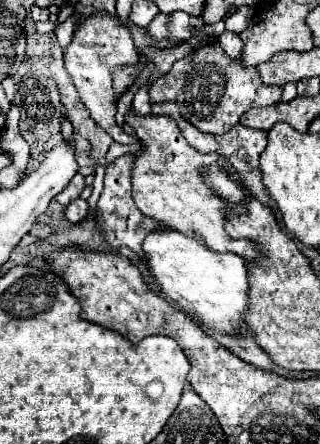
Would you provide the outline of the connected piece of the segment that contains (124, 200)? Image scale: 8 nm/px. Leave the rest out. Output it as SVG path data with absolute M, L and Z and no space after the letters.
M126 153L122 157L118 157L114 163L110 163L106 167L106 175L104 175L104 191L100 195L100 201L98 201L98 223L102 227L102 233L106 237L106 241L118 249L118 247L128 247L132 249L136 255L144 257L144 251L142 251L142 241L144 237L150 233L150 231L158 231L158 223L150 217L144 217L140 213L140 209L134 205L134 199L132 199L132 183L130 183L130 169L132 169L132 163L134 163L134 155Z

